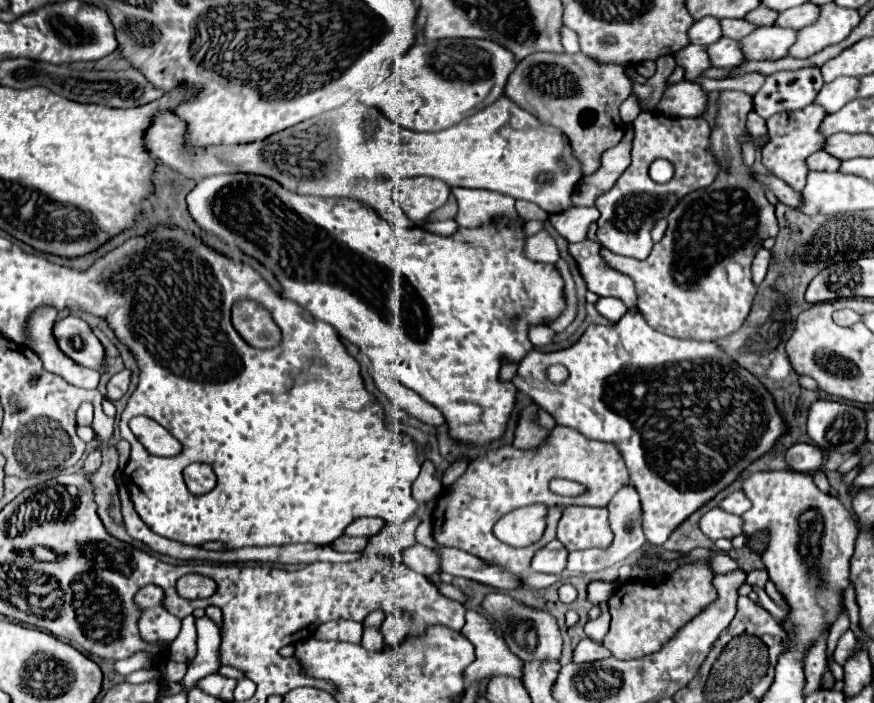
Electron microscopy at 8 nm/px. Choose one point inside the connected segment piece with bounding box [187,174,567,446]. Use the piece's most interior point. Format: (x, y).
(437, 313)

